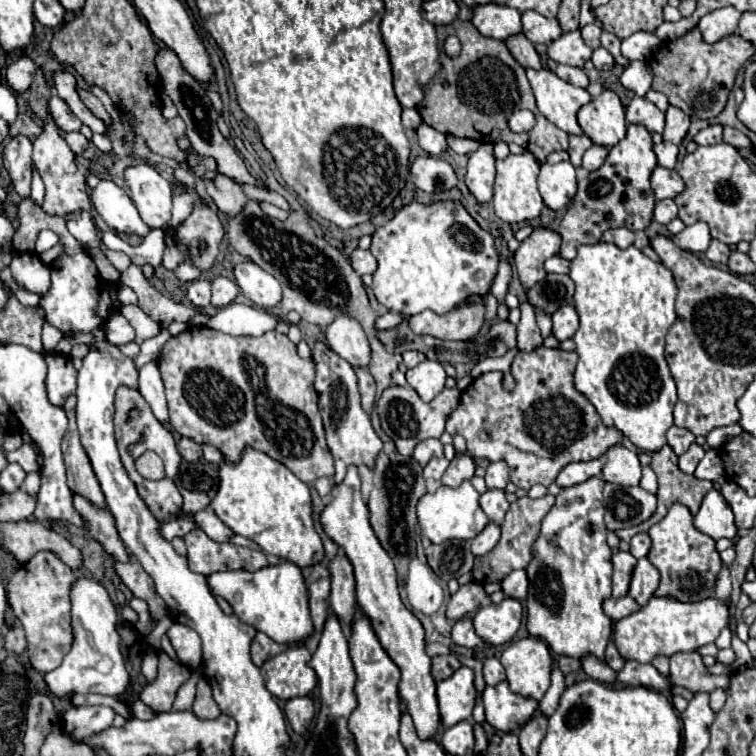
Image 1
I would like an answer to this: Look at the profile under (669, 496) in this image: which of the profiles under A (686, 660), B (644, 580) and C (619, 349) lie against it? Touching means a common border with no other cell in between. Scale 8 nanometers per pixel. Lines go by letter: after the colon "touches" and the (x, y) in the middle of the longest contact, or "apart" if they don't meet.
A: apart
B: apart
C: touches (659, 449)

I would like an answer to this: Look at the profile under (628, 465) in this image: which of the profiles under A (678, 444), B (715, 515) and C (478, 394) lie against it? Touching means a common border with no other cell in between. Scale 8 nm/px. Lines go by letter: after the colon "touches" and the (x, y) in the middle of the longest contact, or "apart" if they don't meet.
A: apart
B: apart
C: touches (610, 447)

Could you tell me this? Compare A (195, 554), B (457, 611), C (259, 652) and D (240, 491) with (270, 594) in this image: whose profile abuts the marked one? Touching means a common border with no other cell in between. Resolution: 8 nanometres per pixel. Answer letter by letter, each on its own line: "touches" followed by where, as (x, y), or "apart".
A: touches (239, 569)
B: apart
C: touches (273, 639)
D: touches (291, 562)

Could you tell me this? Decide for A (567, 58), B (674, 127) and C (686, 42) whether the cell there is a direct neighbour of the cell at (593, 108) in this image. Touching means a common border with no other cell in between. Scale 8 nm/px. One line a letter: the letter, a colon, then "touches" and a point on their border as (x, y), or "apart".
A: apart
B: apart
C: apart

